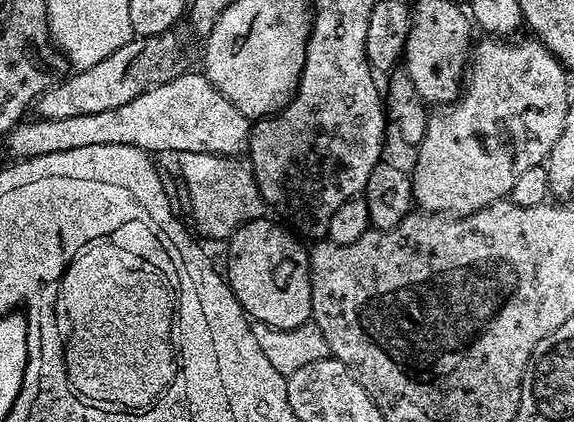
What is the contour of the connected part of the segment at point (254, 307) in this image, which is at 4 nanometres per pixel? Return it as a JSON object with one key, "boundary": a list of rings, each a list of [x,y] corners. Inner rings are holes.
{"boundary":[[[268,216],[250,218],[229,235],[227,281],[253,322],[274,326],[276,330],[291,330],[306,325],[313,316],[309,250],[301,247],[302,239],[292,229],[280,224]]]}

